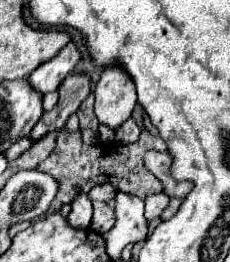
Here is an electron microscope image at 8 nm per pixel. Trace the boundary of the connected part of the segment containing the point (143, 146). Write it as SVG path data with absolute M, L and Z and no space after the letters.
M59 131L57 135L57 145L53 149L53 153L39 165L39 171L49 173L57 179L59 183L59 191L57 197L51 205L51 209L59 209L63 203L71 203L79 193L89 193L95 185L101 183L111 183L117 191L121 193L131 193L137 197L145 197L147 193L161 193L161 183L155 179L155 175L151 175L151 171L145 169L143 165L143 155L149 151L165 151L165 143L159 137L149 135L149 131L141 131L141 137L137 143L133 145L85 145L81 141L81 133L75 131Z

